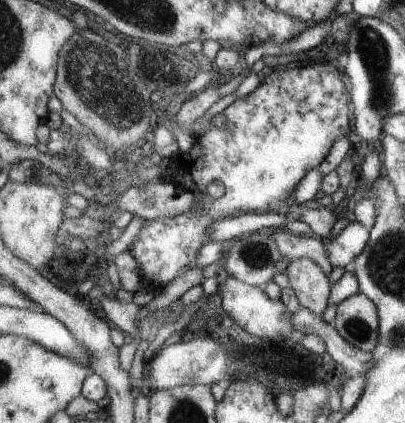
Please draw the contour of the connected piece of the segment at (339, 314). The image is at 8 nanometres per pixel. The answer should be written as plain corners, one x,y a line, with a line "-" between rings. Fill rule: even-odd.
360,292
337,305
332,320
336,330
354,346
374,352
380,344
380,320
377,303

